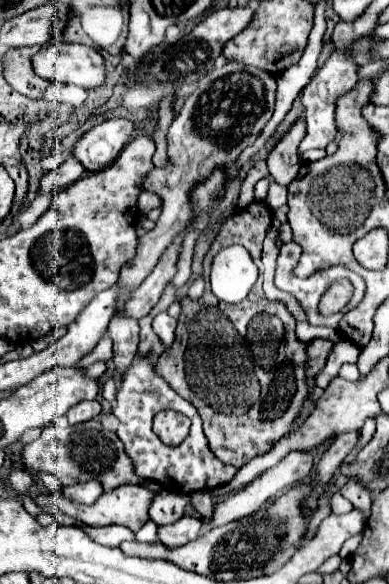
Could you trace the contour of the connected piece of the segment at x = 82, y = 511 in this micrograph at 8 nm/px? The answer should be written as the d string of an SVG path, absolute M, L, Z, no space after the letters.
M123 485L119 487L119 491L113 491L113 495L101 495L93 505L83 505L83 503L75 503L69 499L63 499L63 495L59 495L59 491L45 491L43 495L37 497L37 505L39 507L57 507L59 511L63 511L65 515L89 525L89 527L105 527L105 525L123 525L127 529L131 529L133 533L137 533L147 521L149 521L149 507L155 499L155 493L145 489L145 487L135 487L135 485Z

